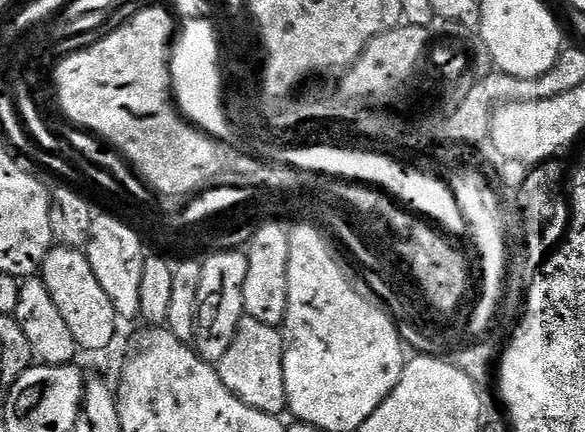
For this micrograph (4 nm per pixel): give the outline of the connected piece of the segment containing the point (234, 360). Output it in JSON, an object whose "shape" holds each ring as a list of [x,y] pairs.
{"shape":[[[242,320],[224,356],[216,369],[224,388],[232,392],[244,404],[265,414],[281,415],[286,410],[284,392],[284,338],[275,327],[249,320]]]}

